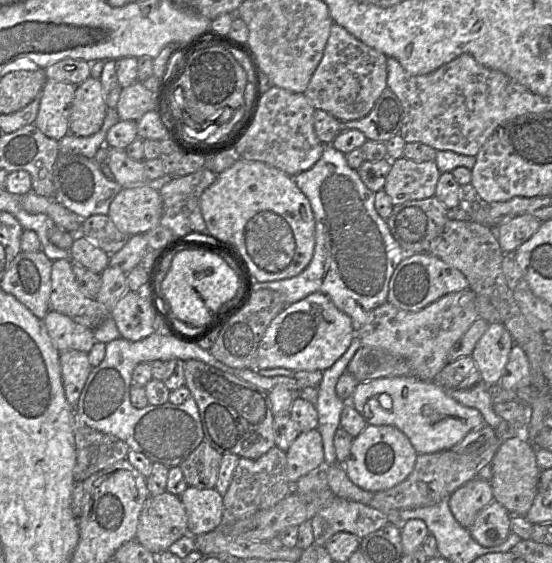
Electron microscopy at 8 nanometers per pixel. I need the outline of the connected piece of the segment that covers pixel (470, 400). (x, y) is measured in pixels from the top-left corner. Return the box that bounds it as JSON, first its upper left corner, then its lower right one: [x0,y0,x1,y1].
[448,383,503,430]

